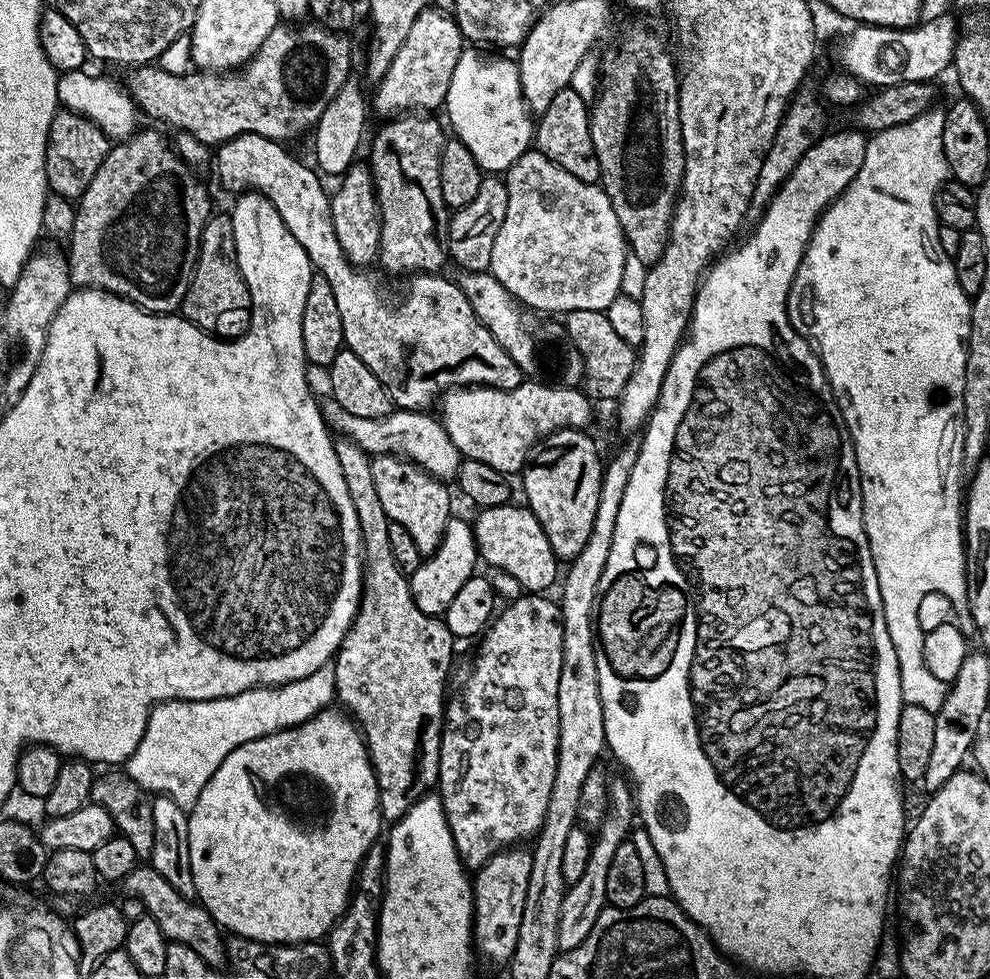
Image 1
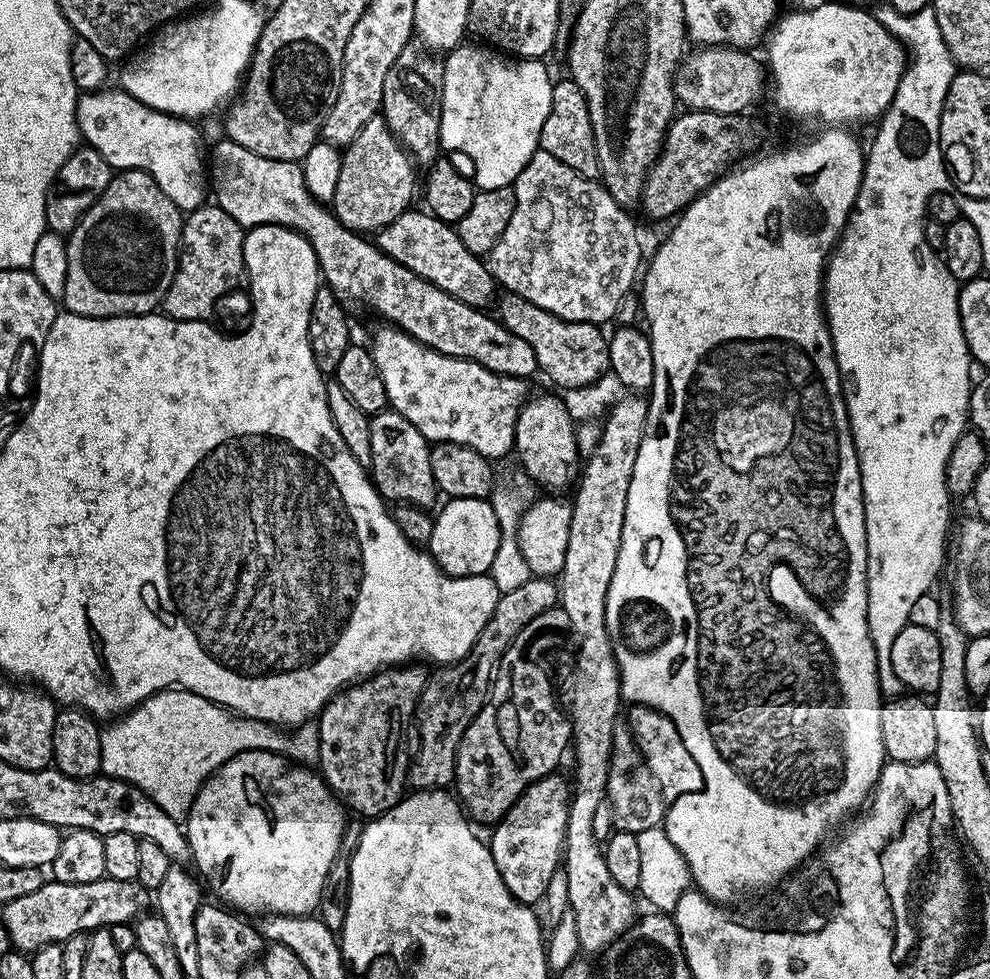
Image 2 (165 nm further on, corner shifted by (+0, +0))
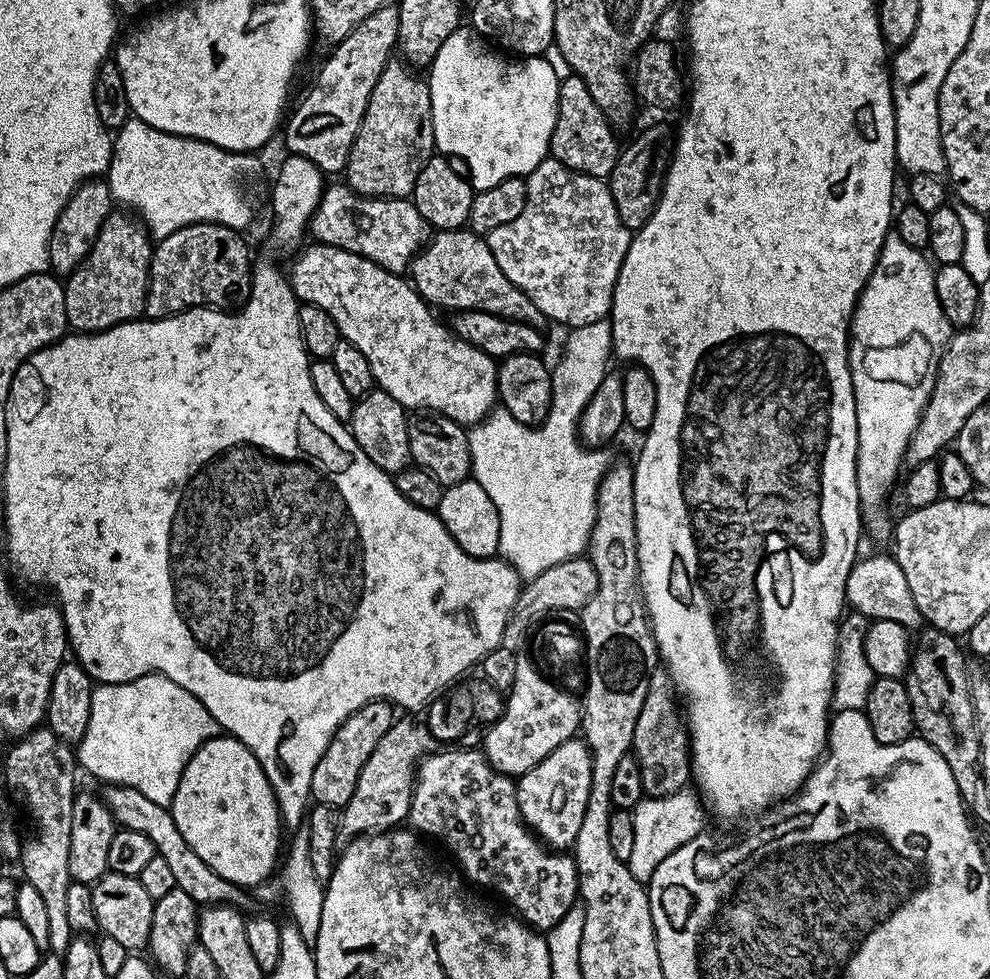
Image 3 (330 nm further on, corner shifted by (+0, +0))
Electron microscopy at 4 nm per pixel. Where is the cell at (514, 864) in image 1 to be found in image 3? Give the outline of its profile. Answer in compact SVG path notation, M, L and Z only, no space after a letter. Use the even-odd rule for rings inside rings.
M583 739L562 742L558 750L550 750L538 766L516 780L518 810L524 823L553 850L571 849L578 838L582 817L586 815L586 801L590 798L592 755Z

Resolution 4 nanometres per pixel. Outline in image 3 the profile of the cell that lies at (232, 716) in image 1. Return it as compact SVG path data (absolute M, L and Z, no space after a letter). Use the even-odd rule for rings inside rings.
M153 674L121 684L96 684L90 698L90 722L86 722L86 734L78 745L78 764L83 771L85 768L90 775L104 780L105 785L130 786L146 794L150 802L168 808L190 758L207 740L221 735L221 732L220 724L210 710L206 710L190 690L165 676Z

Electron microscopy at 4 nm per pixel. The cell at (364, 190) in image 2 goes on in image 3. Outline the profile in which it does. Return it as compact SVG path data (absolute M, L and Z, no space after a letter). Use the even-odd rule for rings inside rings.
M393 58L382 70L378 82L374 82L374 90L370 94L370 102L366 106L366 114L362 118L362 126L354 138L354 146L350 150L346 169L347 187L353 188L360 196L377 198L408 198L414 190L414 182L418 182L418 174L422 166L434 154L436 139L432 129L432 103L427 79L416 76L417 73L403 59Z

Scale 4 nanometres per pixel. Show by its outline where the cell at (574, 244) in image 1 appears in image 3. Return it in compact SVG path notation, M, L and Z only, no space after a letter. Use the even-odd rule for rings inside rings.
M551 158L542 161L526 179L528 197L522 214L518 214L514 222L506 222L506 226L498 226L498 230L487 233L494 262L502 266L502 274L525 292L549 321L557 320L573 329L605 319L611 313L614 286L634 235L620 219L609 185L599 176L575 172Z

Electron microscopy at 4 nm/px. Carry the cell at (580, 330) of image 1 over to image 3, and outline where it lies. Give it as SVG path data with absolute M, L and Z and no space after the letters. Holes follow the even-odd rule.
M471 230L437 231L412 259L411 272L410 283L416 289L416 293L437 309L453 308L451 311L456 314L489 312L495 316L501 316L507 320L517 320L538 329L545 327L546 318L542 314L542 310L538 310L538 306L534 306L534 302L530 302L526 293L518 290L518 286L514 286L514 282L510 282L510 278L506 278L506 274L502 274L502 266L498 266L498 262L494 262L494 254L490 250L487 239L479 232Z

